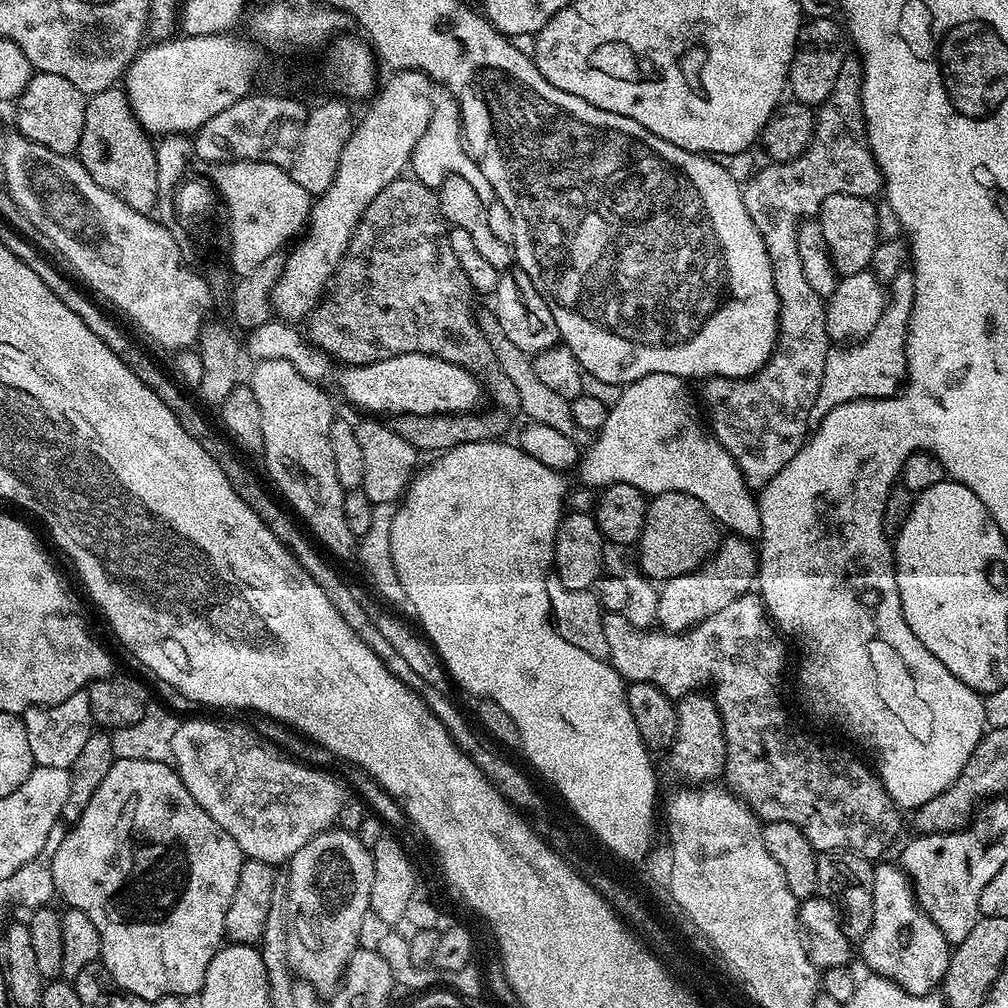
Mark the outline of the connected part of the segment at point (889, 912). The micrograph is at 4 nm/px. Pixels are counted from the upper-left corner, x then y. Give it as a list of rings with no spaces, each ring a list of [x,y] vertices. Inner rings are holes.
[[[896,862],[884,863],[877,863],[872,870],[874,874],[874,922],[870,931],[864,935],[864,939],[859,941],[858,956],[864,959],[869,973],[886,977],[887,980],[892,980],[898,986],[902,986],[902,990],[915,996],[927,996],[941,987],[948,969],[950,945],[948,939],[942,934],[942,930],[938,930],[938,926],[934,926],[934,922],[920,908],[916,893],[912,890],[912,881],[904,873],[904,869]]]

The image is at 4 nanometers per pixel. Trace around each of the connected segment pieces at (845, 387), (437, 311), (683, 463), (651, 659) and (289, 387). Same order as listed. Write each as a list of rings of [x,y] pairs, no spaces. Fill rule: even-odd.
[[[902,270],[890,282],[890,295],[887,297],[882,318],[878,318],[878,326],[874,326],[868,336],[850,347],[840,344],[829,349],[818,397],[808,415],[811,423],[818,424],[830,410],[848,401],[884,399],[901,389],[907,377],[908,323],[913,310],[914,272]]]
[[[415,178],[390,182],[390,186],[386,186],[382,194],[378,194],[378,198],[374,198],[374,202],[370,202],[370,206],[366,206],[366,210],[360,215],[360,220],[352,229],[348,249],[336,267],[330,291],[312,309],[306,320],[306,335],[312,345],[321,348],[341,365],[369,364],[394,358],[398,354],[421,352],[427,356],[437,356],[446,362],[454,362],[454,366],[466,369],[480,381],[487,395],[488,392],[492,395],[500,412],[488,412],[485,416],[397,416],[391,421],[393,431],[421,453],[439,454],[470,442],[501,439],[508,428],[508,416],[504,412],[520,412],[518,390],[510,383],[510,378],[502,374],[494,349],[490,347],[490,342],[486,342],[486,334],[480,329],[477,313],[472,313],[474,289],[462,266],[458,266],[454,250],[450,250],[449,231],[450,225],[440,209],[437,189],[428,188]]]
[[[646,374],[633,384],[627,385],[624,392],[608,410],[606,422],[578,461],[579,483],[603,490],[610,484],[629,484],[645,494],[657,492],[681,492],[698,498],[706,506],[713,520],[721,529],[737,534],[750,542],[760,539],[760,506],[753,489],[738,470],[734,458],[700,425],[702,412],[692,408],[692,396],[688,393],[685,377],[674,374]]]
[[[749,594],[730,602],[730,606],[718,610],[718,614],[710,614],[710,618],[686,632],[636,628],[623,614],[605,615],[602,630],[606,630],[606,643],[610,646],[608,660],[625,681],[653,684],[673,698],[683,698],[689,692],[707,689],[707,684],[712,684],[710,692],[720,711],[726,738],[723,779],[728,779],[727,787],[761,821],[790,822],[798,826],[817,853],[849,852],[873,862],[879,861],[883,857],[880,855],[895,842],[900,832],[901,809],[892,801],[880,777],[869,765],[867,768],[858,757],[840,748],[819,744],[814,737],[792,725],[784,709],[784,700],[780,697],[786,675],[786,669],[780,665],[780,652],[786,646],[768,644],[770,625],[772,621],[768,619],[764,601],[759,595]]]
[[[261,360],[255,366],[250,387],[262,409],[262,459],[277,490],[288,499],[287,507],[308,523],[307,531],[320,544],[324,543],[336,556],[348,556],[351,552],[353,555],[358,537],[346,526],[346,489],[339,484],[330,448],[330,429],[334,421],[331,398],[321,385],[302,378],[290,362]]]

